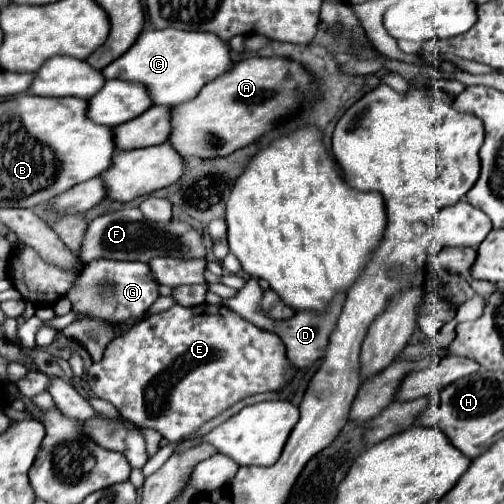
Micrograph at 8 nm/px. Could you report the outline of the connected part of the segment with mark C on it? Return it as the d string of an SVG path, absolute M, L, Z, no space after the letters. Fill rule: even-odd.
M165 28L165 30L143 30L139 40L113 64L103 68L103 76L129 80L129 82L141 82L149 86L149 94L153 96L155 104L183 104L187 100L193 100L199 90L229 72L233 66L229 44L221 40L213 32L185 32L177 28Z

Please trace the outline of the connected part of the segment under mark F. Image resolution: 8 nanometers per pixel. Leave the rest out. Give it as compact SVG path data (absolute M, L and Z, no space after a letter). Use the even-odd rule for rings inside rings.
M123 208L111 214L103 214L89 224L89 230L83 240L81 258L89 264L95 258L113 258L113 260L141 260L149 262L155 256L171 258L205 258L207 248L201 232L183 220L171 220L167 224L149 222L139 208Z

